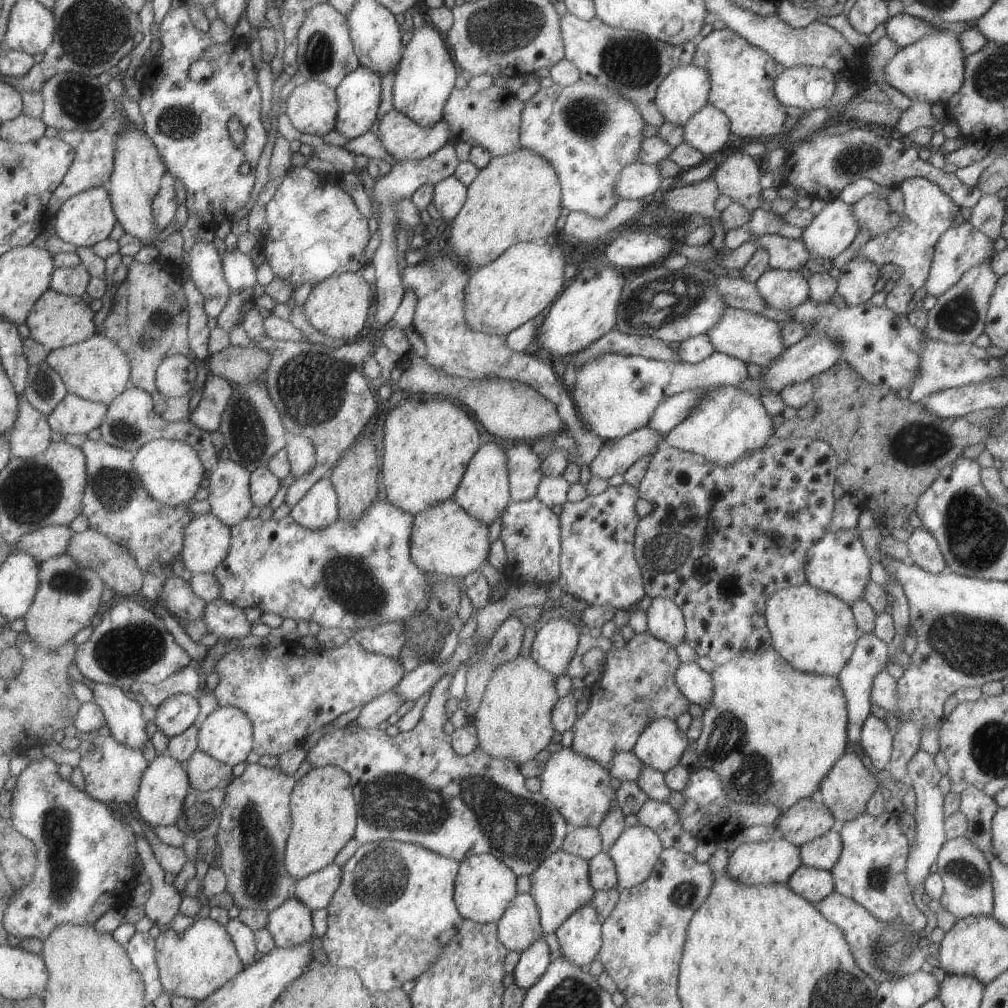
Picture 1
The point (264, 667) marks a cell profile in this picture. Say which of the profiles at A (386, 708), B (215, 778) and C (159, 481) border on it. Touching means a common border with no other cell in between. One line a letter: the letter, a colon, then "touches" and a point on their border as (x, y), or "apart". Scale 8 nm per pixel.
A: touches (375, 696)
B: apart
C: apart

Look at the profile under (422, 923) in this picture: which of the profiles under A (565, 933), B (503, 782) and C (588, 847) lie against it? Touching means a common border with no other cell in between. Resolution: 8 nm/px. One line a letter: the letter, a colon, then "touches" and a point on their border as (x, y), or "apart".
A: apart
B: touches (413, 844)
C: apart

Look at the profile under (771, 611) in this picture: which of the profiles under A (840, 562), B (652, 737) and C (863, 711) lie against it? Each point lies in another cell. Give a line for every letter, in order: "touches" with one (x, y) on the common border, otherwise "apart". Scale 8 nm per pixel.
A: touches (828, 593)
B: apart
C: touches (849, 656)

